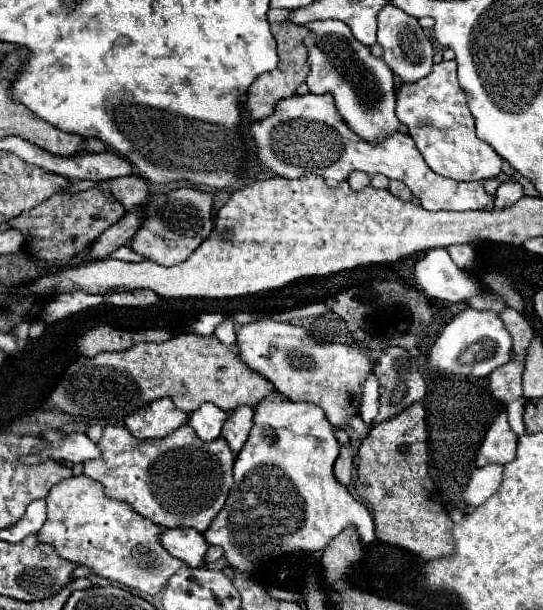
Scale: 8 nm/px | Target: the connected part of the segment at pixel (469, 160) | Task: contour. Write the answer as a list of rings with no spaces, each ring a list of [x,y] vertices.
[[[443,60],[433,66],[431,76],[415,84],[403,84],[397,90],[397,118],[409,128],[409,136],[433,172],[461,182],[499,176],[503,158],[475,134],[475,120],[469,112],[467,96],[457,82],[455,60]]]

